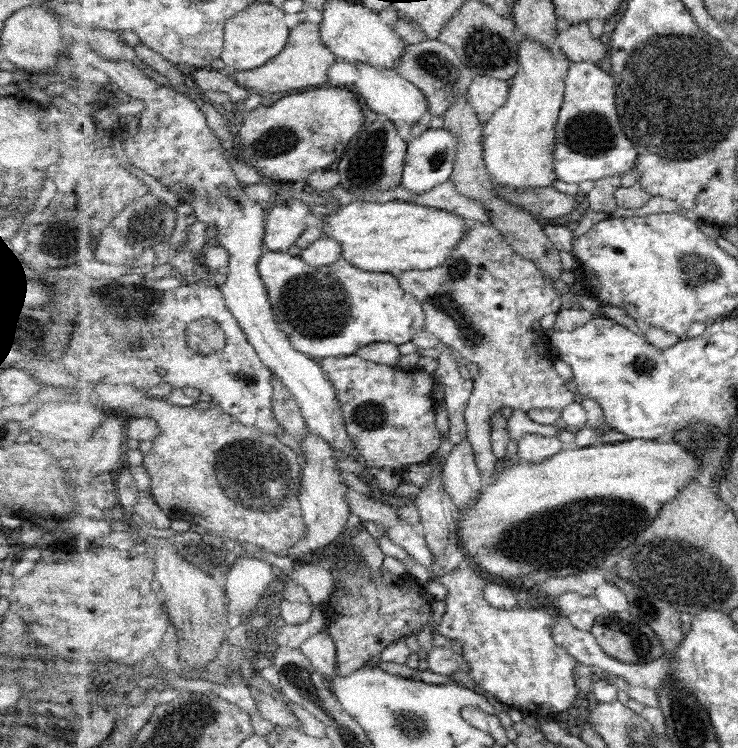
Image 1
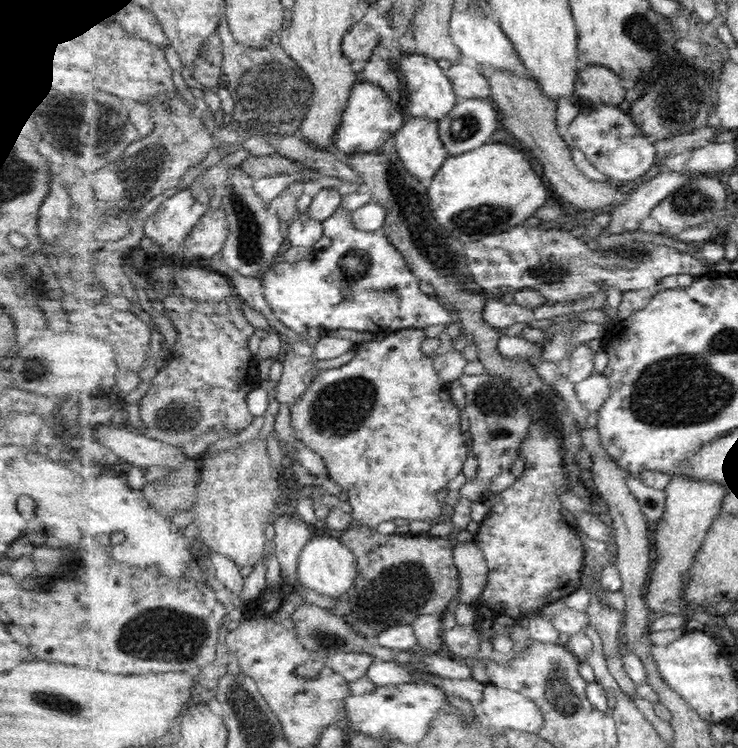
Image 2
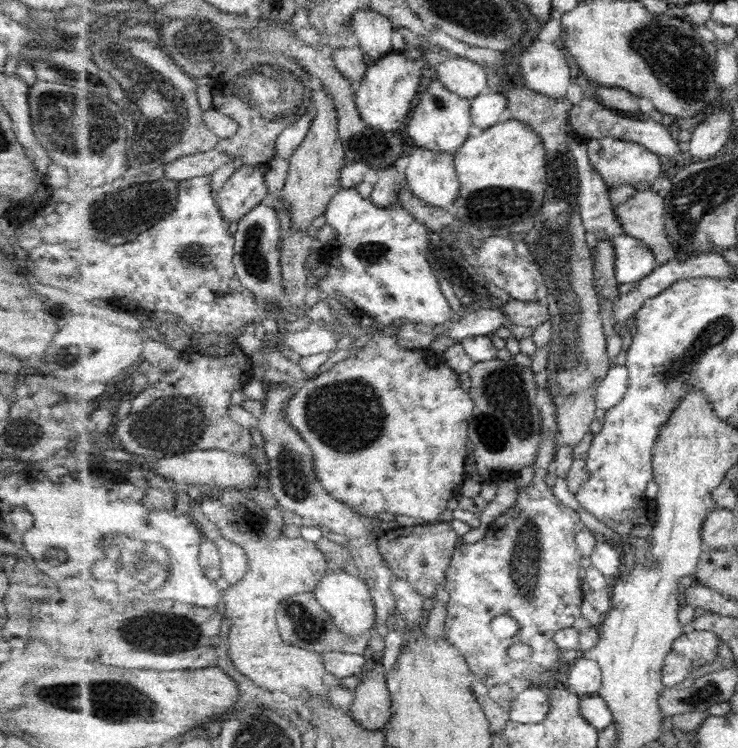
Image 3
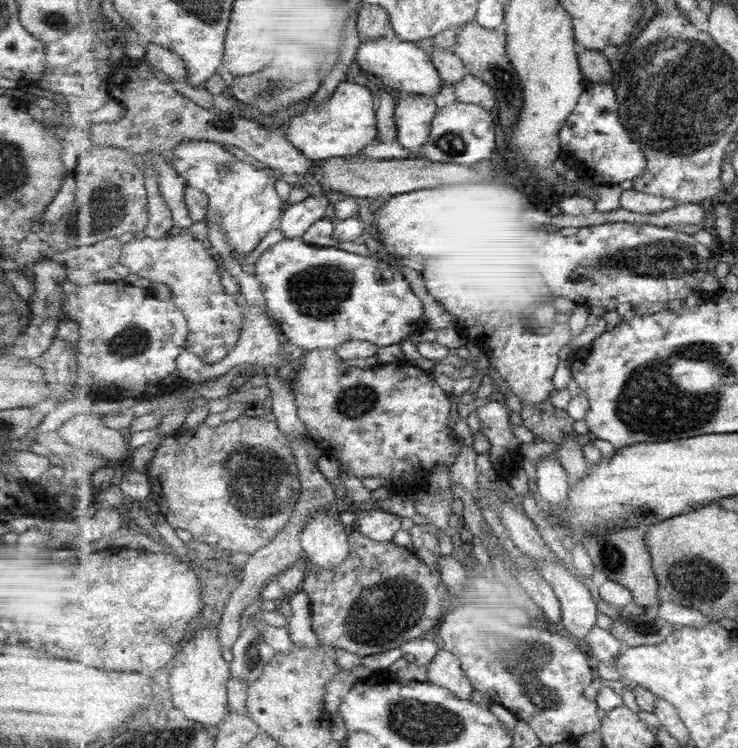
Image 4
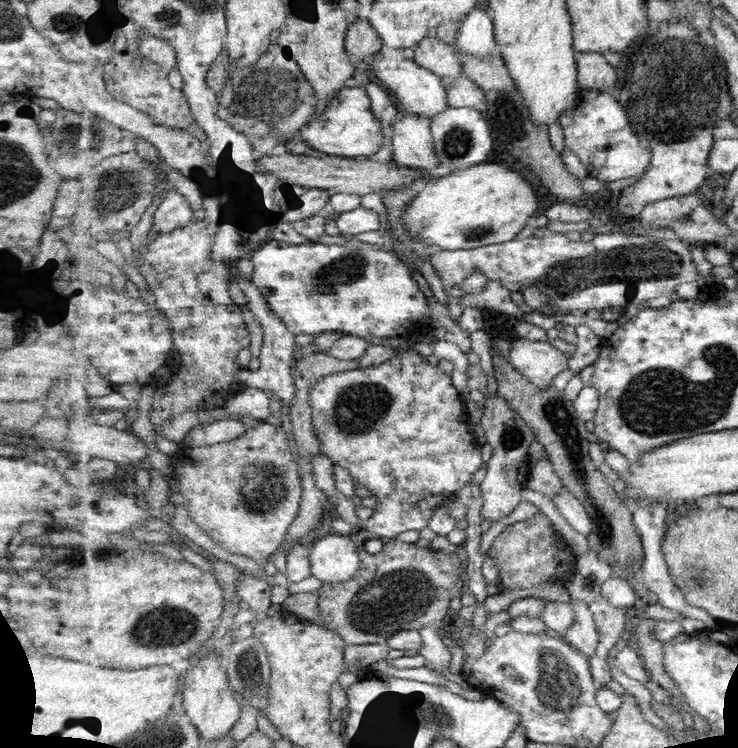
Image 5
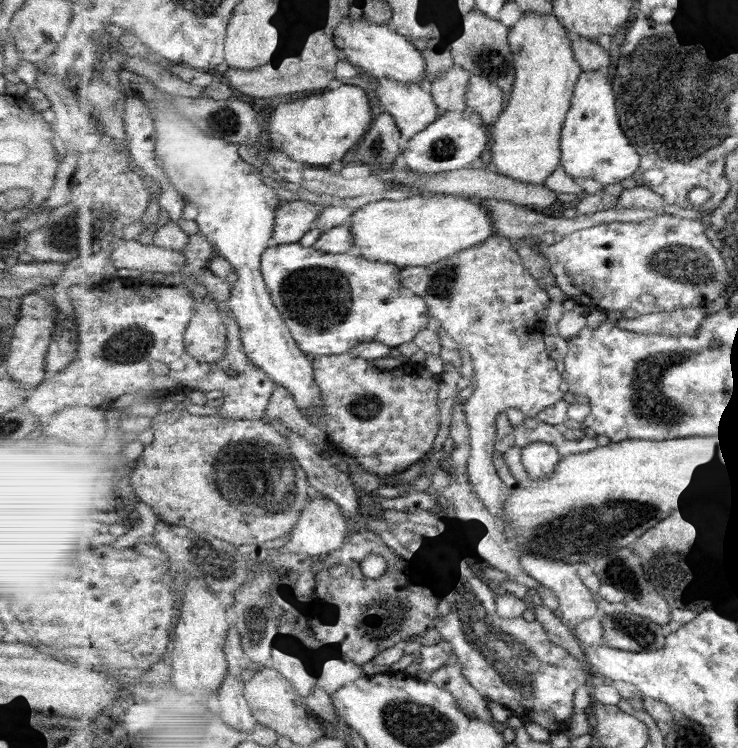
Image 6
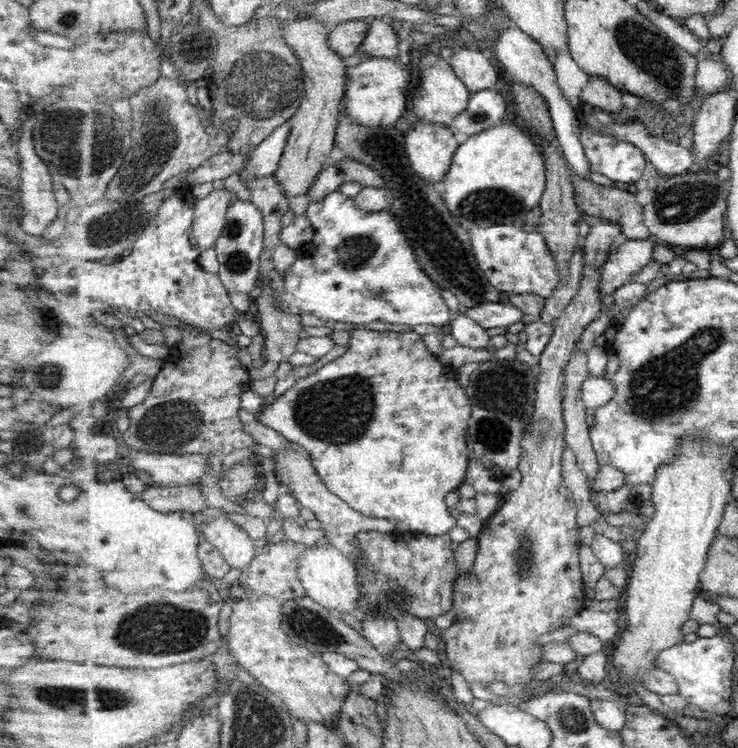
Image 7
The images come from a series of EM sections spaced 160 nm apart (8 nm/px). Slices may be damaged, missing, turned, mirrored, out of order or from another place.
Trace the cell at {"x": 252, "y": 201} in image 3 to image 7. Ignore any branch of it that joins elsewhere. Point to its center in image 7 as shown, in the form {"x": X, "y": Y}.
{"x": 211, "y": 214}

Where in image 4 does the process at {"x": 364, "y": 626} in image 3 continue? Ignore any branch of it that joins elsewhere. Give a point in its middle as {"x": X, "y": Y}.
{"x": 326, "y": 543}

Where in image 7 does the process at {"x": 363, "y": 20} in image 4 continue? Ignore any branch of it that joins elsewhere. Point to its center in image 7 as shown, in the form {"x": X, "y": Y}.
{"x": 347, "y": 38}

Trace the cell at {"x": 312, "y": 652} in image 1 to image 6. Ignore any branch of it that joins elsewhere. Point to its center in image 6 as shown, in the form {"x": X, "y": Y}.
{"x": 335, "y": 670}

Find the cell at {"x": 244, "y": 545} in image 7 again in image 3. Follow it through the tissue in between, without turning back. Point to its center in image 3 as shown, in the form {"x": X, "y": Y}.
{"x": 235, "y": 562}

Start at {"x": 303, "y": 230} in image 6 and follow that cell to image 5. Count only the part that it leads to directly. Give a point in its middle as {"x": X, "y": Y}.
{"x": 315, "y": 202}

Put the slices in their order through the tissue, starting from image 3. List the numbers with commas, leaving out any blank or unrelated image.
3, 7, 2, 5, 4, 6, 1

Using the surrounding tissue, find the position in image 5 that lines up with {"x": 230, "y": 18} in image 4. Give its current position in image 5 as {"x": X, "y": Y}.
{"x": 230, "y": 21}

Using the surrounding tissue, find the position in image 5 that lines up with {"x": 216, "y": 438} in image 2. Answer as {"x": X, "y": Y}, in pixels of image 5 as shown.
{"x": 218, "y": 443}

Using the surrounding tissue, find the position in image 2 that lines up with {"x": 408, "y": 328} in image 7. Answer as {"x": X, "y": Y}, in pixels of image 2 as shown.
{"x": 406, "y": 332}

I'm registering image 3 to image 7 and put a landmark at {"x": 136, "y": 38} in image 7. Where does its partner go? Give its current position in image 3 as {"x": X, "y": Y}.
{"x": 133, "y": 29}

